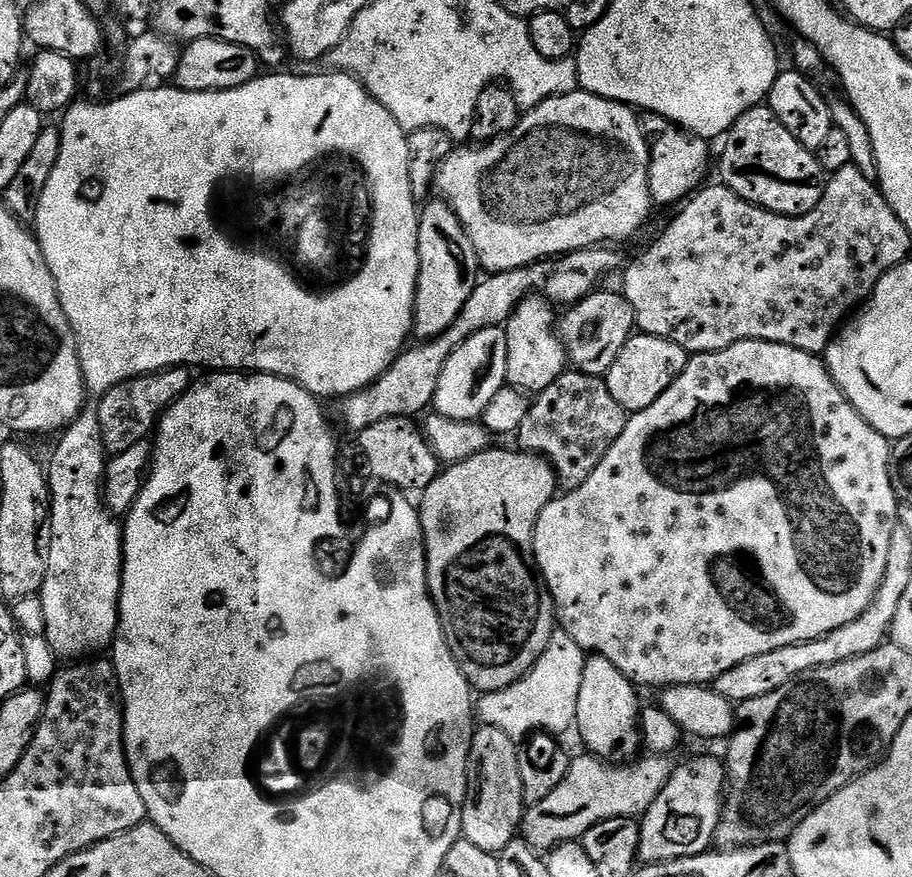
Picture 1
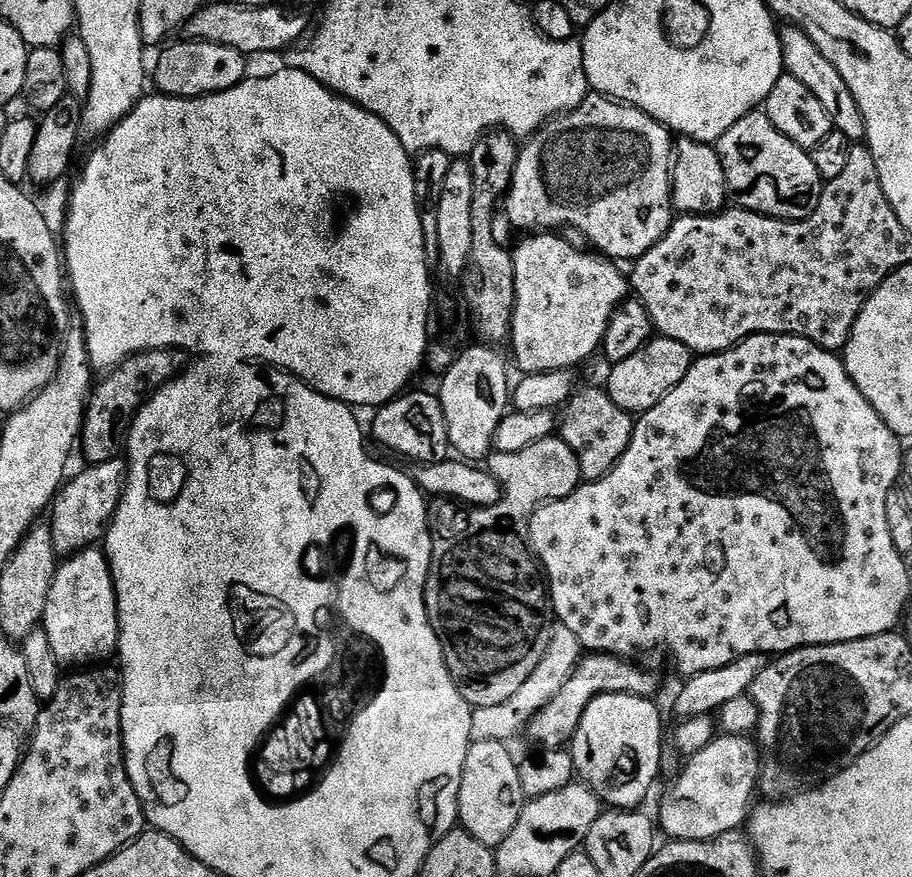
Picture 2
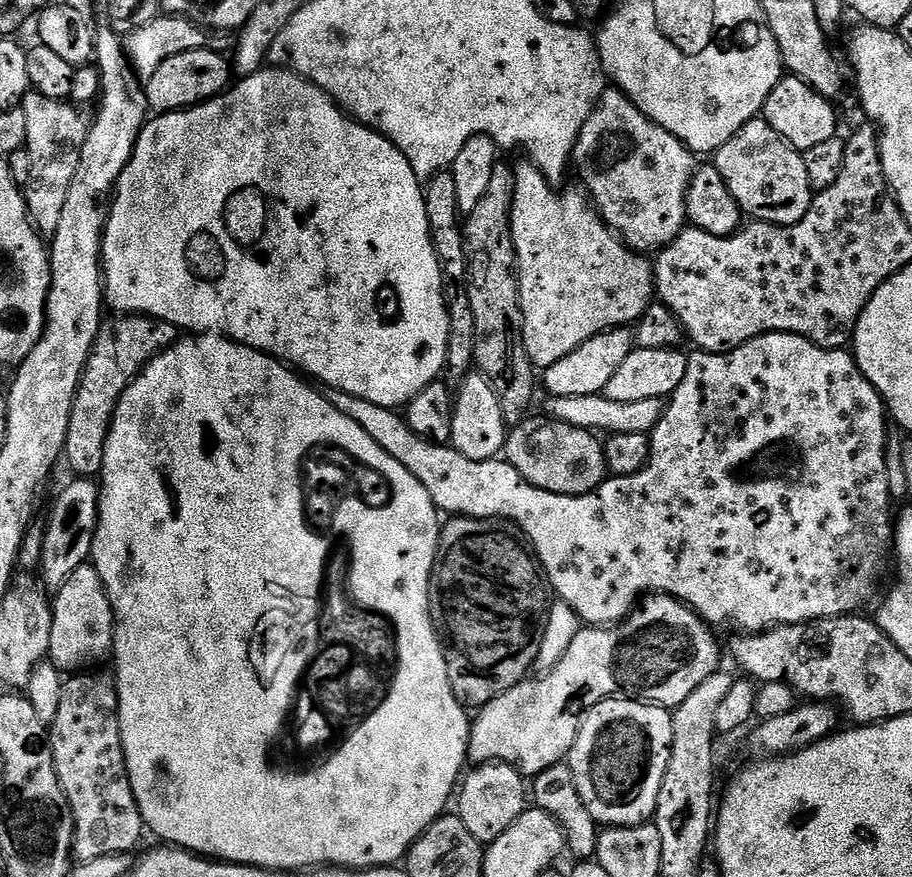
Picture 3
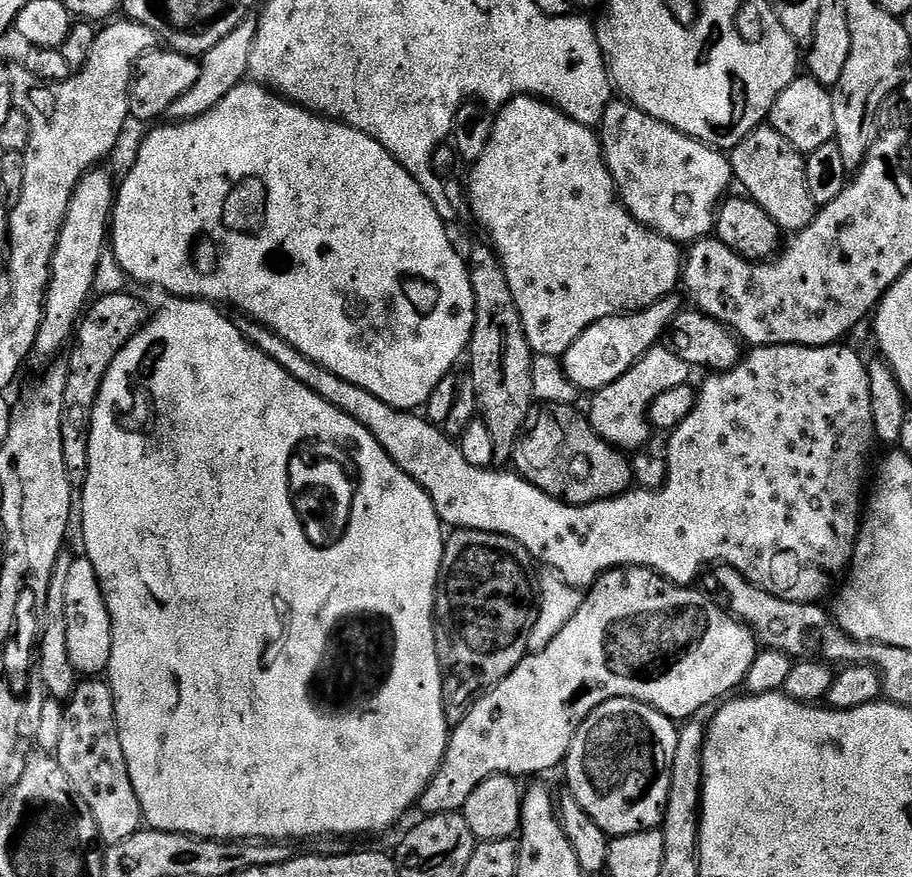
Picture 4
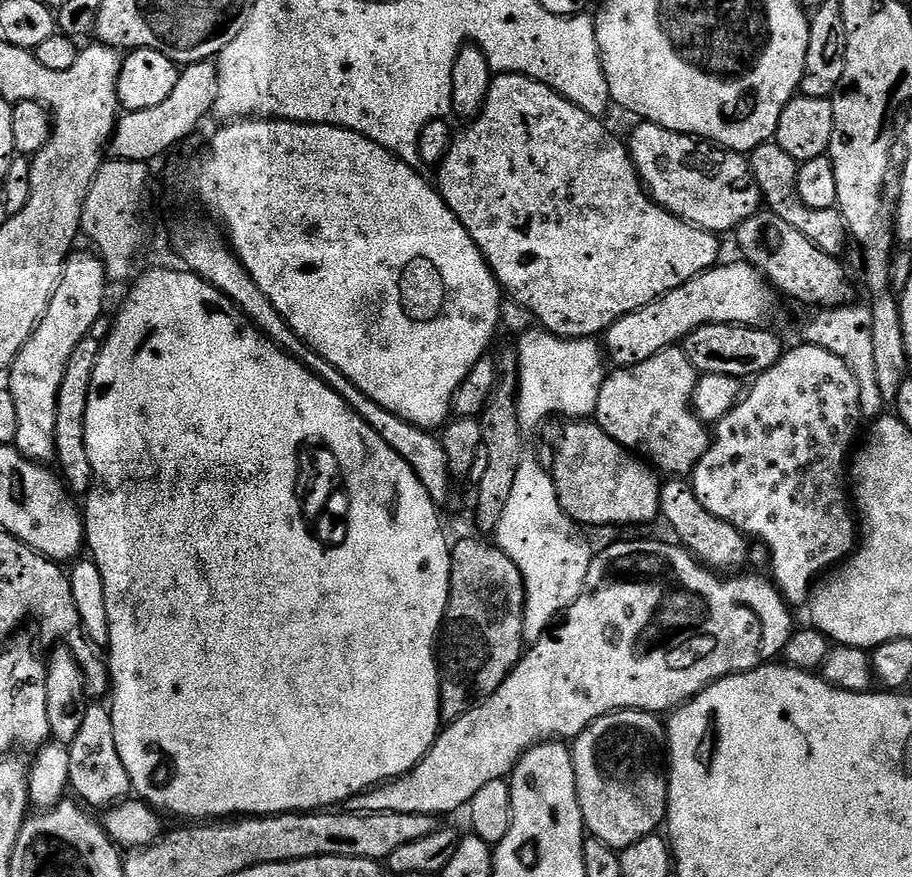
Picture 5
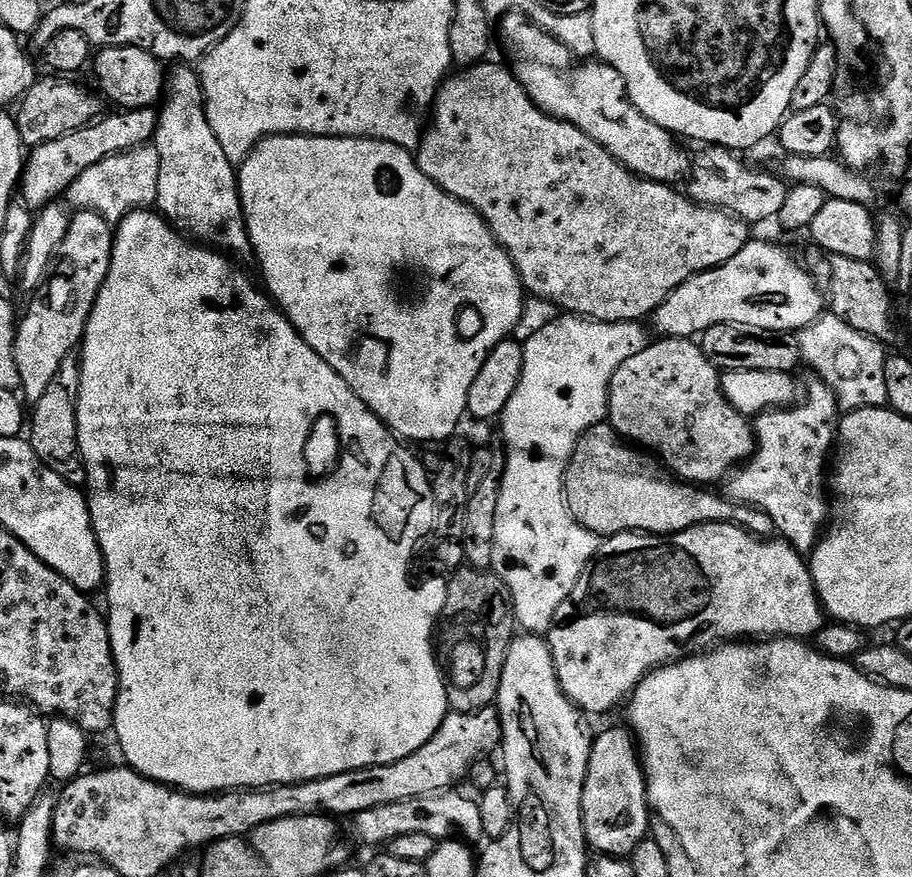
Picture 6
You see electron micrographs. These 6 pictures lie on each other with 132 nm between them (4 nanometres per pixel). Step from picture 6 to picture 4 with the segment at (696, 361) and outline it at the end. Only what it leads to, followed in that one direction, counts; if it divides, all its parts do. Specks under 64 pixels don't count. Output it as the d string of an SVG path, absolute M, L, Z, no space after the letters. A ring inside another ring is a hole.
M651 348L634 367L622 374L622 378L591 393L592 405L586 408L590 426L607 444L621 450L643 449L647 445L644 443L654 435L654 429L648 423L648 407L652 405L654 398L658 398L658 394L666 394L666 390L674 390L674 386L689 383L688 372L690 373L690 365L682 362L682 358L678 358L678 354L674 354L671 348Z

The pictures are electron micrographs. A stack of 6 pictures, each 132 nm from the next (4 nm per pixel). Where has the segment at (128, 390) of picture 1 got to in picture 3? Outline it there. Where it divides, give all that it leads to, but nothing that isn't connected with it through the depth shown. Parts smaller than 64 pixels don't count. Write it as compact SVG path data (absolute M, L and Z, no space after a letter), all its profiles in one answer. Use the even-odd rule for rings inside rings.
M120 314L112 319L116 320L105 319L101 323L94 338L70 410L70 426L66 430L63 459L68 460L72 467L71 475L76 478L99 477L106 438L122 394L141 368L149 364L159 352L171 348L182 336L181 329L165 320L153 320L151 316Z

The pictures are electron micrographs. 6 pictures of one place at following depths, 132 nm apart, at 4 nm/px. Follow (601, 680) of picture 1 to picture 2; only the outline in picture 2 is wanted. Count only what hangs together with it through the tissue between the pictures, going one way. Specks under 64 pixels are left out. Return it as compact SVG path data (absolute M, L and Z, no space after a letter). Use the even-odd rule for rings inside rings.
M621 692L602 694L586 706L582 722L570 741L572 761L576 767L576 776L600 800L601 805L612 810L636 810L648 796L648 791L656 784L660 776L660 759L664 756L666 728L660 721L660 712L656 709L655 699L647 696L631 696Z

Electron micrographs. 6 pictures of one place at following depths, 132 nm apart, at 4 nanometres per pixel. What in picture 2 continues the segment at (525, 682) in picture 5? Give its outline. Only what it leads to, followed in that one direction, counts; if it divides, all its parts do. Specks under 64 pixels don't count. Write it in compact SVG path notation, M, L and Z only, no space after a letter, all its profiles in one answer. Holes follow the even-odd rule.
M588 654L576 665L574 674L554 694L554 698L537 716L533 716L528 722L526 736L540 743L541 749L564 748L571 741L572 736L578 730L578 722L582 722L582 714L586 706L594 698L611 692L621 692L631 696L655 697L660 688L660 680L652 672L639 668L639 663L625 660L618 656L601 656L599 654Z

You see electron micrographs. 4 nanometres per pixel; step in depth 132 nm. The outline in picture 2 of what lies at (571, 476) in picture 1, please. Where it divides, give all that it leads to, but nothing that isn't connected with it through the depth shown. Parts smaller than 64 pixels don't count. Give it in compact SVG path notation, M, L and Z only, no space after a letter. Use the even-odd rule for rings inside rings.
M603 387L583 388L573 392L568 403L563 405L558 420L558 435L566 442L566 446L570 446L570 450L574 450L581 481L591 482L610 474L622 454L626 454L626 446L630 446L630 438L636 429L636 420L633 413L619 408Z

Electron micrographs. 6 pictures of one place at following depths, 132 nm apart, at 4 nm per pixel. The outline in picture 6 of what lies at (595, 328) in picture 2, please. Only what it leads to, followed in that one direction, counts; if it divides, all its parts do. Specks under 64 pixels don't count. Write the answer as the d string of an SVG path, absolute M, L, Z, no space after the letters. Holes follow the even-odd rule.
M481 62L472 65L467 70L460 70L449 75L448 79L440 85L434 101L436 113L432 116L432 125L427 125L423 133L418 151L415 153L416 164L446 194L464 201L475 208L485 220L488 221L497 240L504 245L508 255L515 262L520 272L520 280L523 281L525 289L552 304L557 304L560 310L574 316L587 316L589 320L601 320L602 322L622 322L623 320L643 321L651 317L653 312L666 302L666 298L678 286L685 284L690 278L702 274L711 268L721 268L738 250L742 250L750 242L750 225L747 220L740 220L730 212L723 212L721 208L707 208L705 204L698 204L691 196L683 191L675 192L677 189L670 184L657 184L655 180L646 180L637 176L625 166L620 164L610 155L604 147L590 134L578 130L565 120L554 118L546 114L526 94L524 87L518 82L518 78L512 73L511 67L493 62Z

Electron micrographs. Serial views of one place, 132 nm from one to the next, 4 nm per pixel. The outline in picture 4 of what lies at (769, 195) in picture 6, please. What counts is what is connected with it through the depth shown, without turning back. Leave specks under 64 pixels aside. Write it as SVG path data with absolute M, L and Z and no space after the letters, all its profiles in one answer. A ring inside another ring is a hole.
M623 98L613 99L609 104L604 119L598 125L598 135L604 147L604 161L614 178L620 200L638 223L675 240L681 246L713 235L716 213L729 195L728 187L734 184L732 161L721 149L711 148L700 140L690 138L666 122L658 122L658 118L650 118L650 114L638 110Z

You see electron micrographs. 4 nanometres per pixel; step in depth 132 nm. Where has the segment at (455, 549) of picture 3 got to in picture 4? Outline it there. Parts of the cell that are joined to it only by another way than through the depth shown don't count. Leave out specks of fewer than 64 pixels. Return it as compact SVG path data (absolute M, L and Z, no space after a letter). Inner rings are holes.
M456 530L451 533L444 541L444 553L442 554L442 566L440 567L440 577L436 583L436 653L440 663L440 673L444 681L442 682L442 698L444 699L444 713L449 725L455 726L466 718L466 714L480 699L484 693L490 691L496 684L501 684L506 677L515 670L529 655L528 643L530 642L530 630L534 630L534 622L538 611L538 584L532 581L532 572L528 569L528 564L533 563L531 554L514 538L499 536L497 532L479 532L478 530Z

